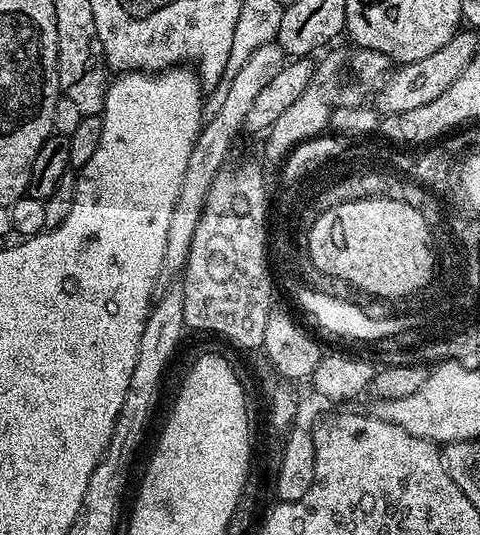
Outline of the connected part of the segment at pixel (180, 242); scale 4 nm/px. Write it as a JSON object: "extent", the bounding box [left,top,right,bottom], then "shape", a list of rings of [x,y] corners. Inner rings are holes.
{"extent":[164,41,285,275],"shape":[[[272,41],[255,52],[246,61],[241,72],[238,73],[230,85],[229,93],[226,94],[225,104],[211,116],[199,131],[199,139],[189,158],[189,168],[185,172],[185,180],[181,186],[181,196],[177,196],[177,204],[173,212],[173,221],[169,228],[169,240],[165,240],[165,264],[164,271],[168,275],[175,274],[184,269],[191,255],[191,244],[195,239],[195,229],[201,220],[201,212],[205,200],[209,196],[209,188],[217,176],[217,172],[223,169],[228,161],[227,153],[231,150],[231,144],[235,136],[244,129],[243,121],[246,119],[253,100],[261,93],[261,88],[269,83],[269,80],[281,72],[285,65],[285,55],[280,48],[278,41]],[[227,158],[227,159],[226,159]]]}

